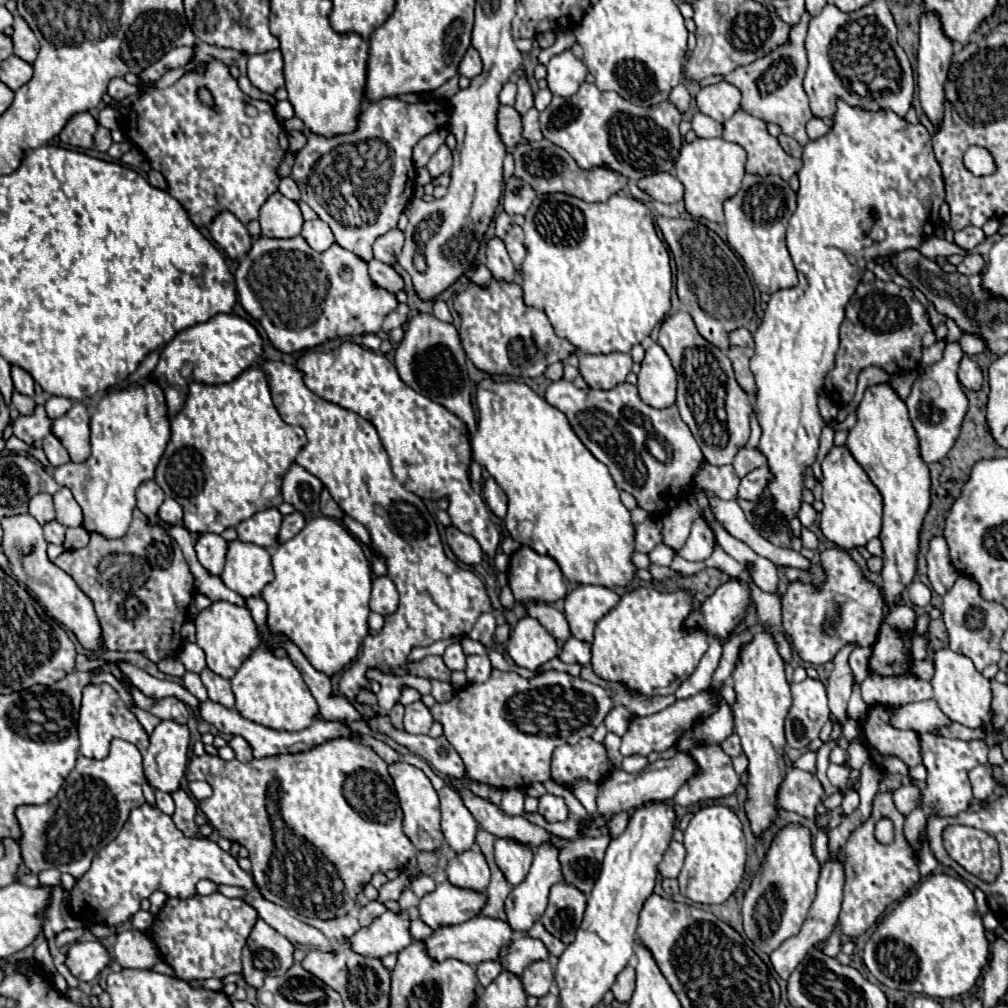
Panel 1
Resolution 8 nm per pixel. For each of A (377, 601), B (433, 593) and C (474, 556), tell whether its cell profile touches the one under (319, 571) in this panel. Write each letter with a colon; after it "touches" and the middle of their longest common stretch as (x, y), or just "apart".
A: touches (370, 594)
B: touches (350, 664)
C: apart

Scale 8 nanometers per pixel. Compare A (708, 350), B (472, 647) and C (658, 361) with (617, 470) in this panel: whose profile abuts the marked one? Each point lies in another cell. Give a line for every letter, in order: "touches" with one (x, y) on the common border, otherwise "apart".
A: touches (690, 431)
B: apart
C: touches (647, 403)

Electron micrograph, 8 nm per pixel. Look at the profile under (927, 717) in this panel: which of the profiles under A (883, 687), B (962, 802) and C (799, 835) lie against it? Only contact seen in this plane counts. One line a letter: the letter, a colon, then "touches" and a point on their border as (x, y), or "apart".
A: touches (913, 701)
B: touches (926, 732)
C: apart

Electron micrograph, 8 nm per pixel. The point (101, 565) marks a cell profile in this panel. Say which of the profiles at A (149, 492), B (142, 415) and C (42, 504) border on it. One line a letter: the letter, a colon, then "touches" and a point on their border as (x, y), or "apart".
A: touches (144, 514)
B: touches (118, 537)
C: apart

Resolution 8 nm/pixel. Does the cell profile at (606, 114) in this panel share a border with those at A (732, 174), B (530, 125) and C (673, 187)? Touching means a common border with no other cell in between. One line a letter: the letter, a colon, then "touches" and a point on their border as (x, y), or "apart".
A: touches (677, 157)
B: touches (540, 125)
C: touches (655, 173)

